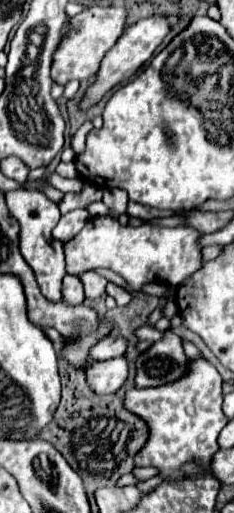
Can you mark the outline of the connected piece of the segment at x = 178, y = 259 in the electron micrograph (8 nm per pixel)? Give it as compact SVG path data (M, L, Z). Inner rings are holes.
M92 217L84 229L66 243L66 271L70 275L82 275L84 271L106 267L126 279L126 283L138 291L148 281L166 283L178 287L186 277L198 271L202 261L202 233L194 227L162 227L142 223L140 227L120 225L112 217Z

